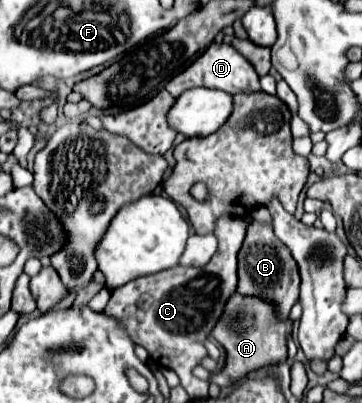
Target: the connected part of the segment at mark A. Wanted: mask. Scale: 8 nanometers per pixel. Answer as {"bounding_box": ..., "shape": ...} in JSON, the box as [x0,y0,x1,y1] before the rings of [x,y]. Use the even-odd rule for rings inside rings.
{"bounding_box":[210,293,292,385],"shape":[[[232,293],[228,303],[224,305],[224,311],[222,311],[222,317],[218,319],[218,323],[214,325],[212,329],[212,337],[226,349],[226,365],[220,373],[212,375],[210,377],[210,383],[216,383],[216,385],[232,385],[236,379],[244,377],[246,373],[262,367],[262,365],[270,365],[270,363],[278,363],[278,361],[284,361],[286,359],[286,343],[288,343],[288,337],[292,333],[292,321],[274,321],[274,309],[270,309],[270,305],[266,305],[266,301],[258,301],[258,297],[242,297],[240,293]]]}

